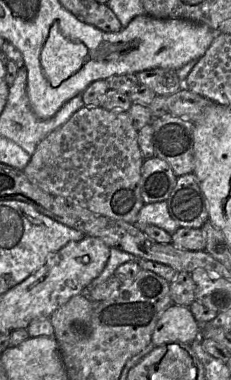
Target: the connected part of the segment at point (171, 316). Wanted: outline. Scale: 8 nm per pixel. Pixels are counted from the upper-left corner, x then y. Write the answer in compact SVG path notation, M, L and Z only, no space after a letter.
M173 304L158 320L152 344L155 347L176 341L191 344L200 339L201 327L188 307Z

